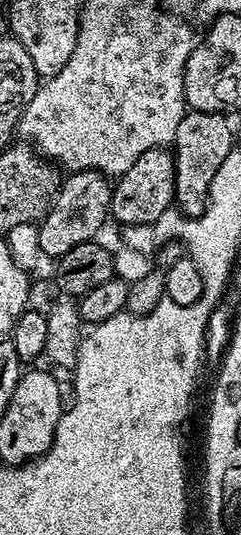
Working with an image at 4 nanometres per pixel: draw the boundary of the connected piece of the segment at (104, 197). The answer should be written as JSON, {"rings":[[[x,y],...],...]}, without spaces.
{"rings":[[[80,169],[64,176],[59,191],[47,210],[47,216],[37,225],[40,251],[48,253],[52,259],[58,259],[65,255],[65,251],[73,251],[77,243],[98,238],[99,228],[102,227],[103,220],[108,220],[111,211],[112,188],[112,182],[95,169]]]}

